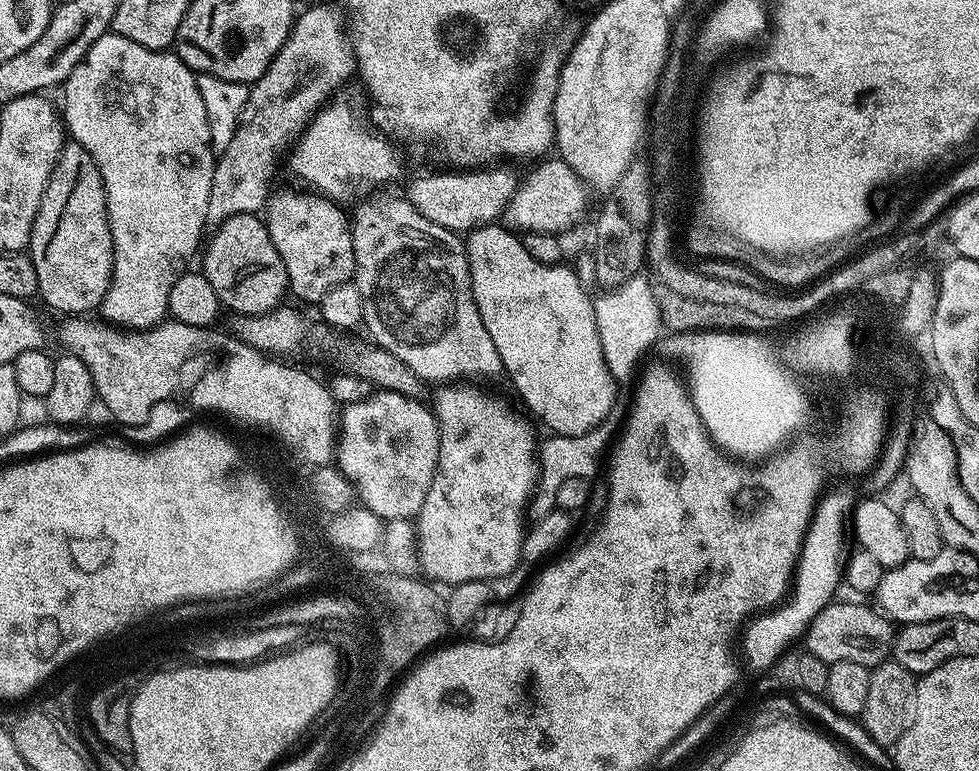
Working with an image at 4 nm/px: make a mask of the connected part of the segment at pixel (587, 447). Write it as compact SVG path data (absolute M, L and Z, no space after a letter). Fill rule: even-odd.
M629 379L617 383L617 396L614 406L611 408L611 415L608 416L600 426L592 428L584 435L576 436L557 436L551 435L550 439L541 441L539 445L539 483L536 493L531 501L531 509L535 517L542 517L552 512L556 503L558 487L568 478L586 477L593 479L595 473L599 470L602 462L602 456L607 453L613 438L615 430L623 423L627 412L631 409L634 390Z

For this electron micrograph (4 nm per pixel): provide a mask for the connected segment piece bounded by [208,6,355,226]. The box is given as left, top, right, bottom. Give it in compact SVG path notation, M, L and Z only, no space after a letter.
M314 6L306 12L297 15L293 21L292 29L288 32L287 40L279 48L278 54L271 60L270 66L267 67L266 73L262 78L255 81L249 87L248 97L246 98L246 106L242 110L242 114L238 118L238 126L234 130L234 138L230 138L230 146L226 146L226 150L219 152L216 158L216 169L214 170L214 178L210 182L210 202L208 203L208 224L215 226L221 224L227 216L234 214L246 214L251 212L253 214L259 213L261 209L267 205L270 195L270 187L268 183L276 176L276 167L280 164L280 159L284 156L284 151L291 149L293 145L299 141L300 137L304 135L304 129L308 127L313 115L320 111L329 103L328 96L336 89L338 89L351 75L355 73L355 56L352 55L351 43L348 41L347 35L344 31L343 19L326 6Z

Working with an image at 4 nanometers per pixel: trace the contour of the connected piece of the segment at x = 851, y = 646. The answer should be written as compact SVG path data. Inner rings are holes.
M868 604L826 605L809 625L806 635L807 651L813 652L822 662L858 662L875 666L893 655L897 629L883 612Z

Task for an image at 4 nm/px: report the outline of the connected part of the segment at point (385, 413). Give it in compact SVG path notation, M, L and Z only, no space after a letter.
M384 389L362 401L343 405L338 416L338 439L334 444L334 464L345 476L361 507L370 509L381 521L411 519L420 512L436 472L440 428L436 416L417 397Z

